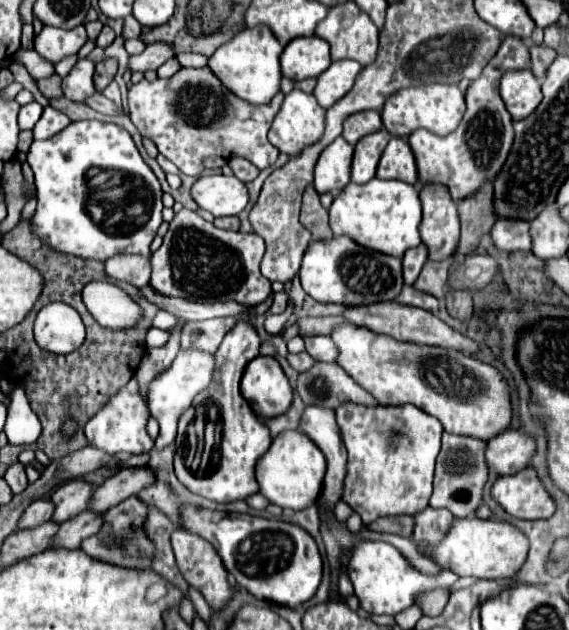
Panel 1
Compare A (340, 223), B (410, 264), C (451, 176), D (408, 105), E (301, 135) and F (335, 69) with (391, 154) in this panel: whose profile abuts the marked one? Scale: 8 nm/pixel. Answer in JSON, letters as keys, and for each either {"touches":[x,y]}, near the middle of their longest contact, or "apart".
{"A":{"touches":[397,179]},"B":"apart","C":{"touches":[414,161]},"D":{"touches":[399,137]},"E":"apart","F":"apart"}

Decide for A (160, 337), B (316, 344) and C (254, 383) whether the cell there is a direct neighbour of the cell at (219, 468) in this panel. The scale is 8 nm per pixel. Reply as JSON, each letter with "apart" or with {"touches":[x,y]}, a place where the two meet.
{"A":"apart","B":"apart","C":{"touches":[242,394]}}

